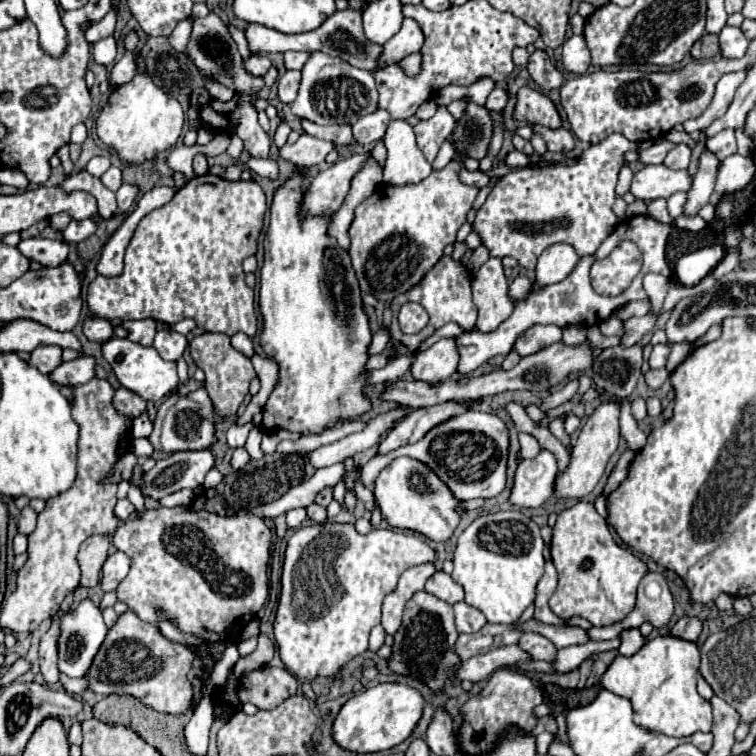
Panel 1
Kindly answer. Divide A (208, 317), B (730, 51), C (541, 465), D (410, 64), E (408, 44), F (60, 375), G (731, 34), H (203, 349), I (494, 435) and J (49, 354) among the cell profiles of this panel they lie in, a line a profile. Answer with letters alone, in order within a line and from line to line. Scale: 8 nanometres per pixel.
A
B G
C
D
E
F
H
I
J

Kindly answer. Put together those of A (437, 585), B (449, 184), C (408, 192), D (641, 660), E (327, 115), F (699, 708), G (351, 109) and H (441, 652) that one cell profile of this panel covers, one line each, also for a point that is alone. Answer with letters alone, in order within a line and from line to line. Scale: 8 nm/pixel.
A
B C
D F
E G
H

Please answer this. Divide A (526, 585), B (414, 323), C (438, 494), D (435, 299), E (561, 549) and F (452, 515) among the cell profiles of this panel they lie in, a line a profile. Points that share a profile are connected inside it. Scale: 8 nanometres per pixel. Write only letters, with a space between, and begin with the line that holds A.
A
B
C F
D
E

